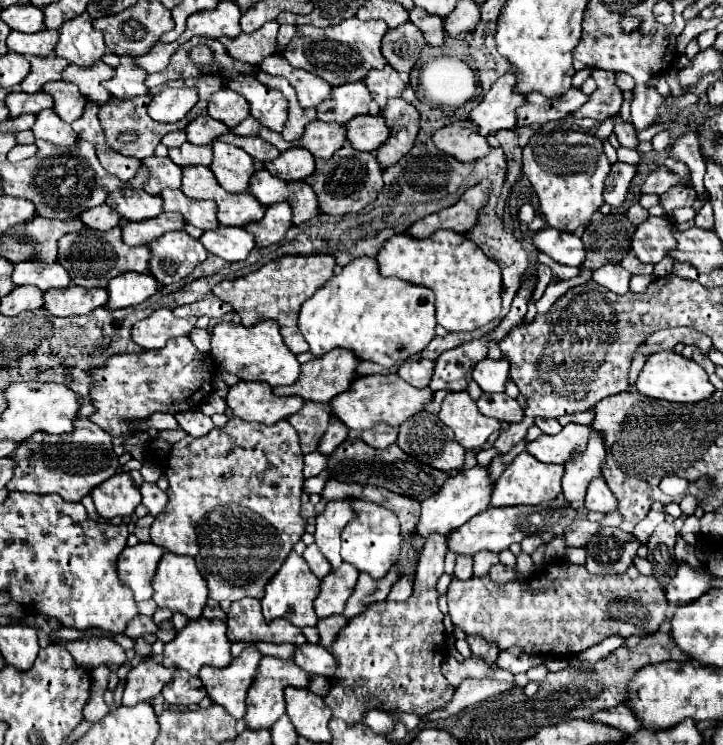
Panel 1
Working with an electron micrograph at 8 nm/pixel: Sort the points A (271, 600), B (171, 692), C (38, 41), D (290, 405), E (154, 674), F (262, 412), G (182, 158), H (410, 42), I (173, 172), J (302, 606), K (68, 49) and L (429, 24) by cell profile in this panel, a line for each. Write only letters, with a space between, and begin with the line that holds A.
A J
B
C
D F
E
G
H
I
K
L

